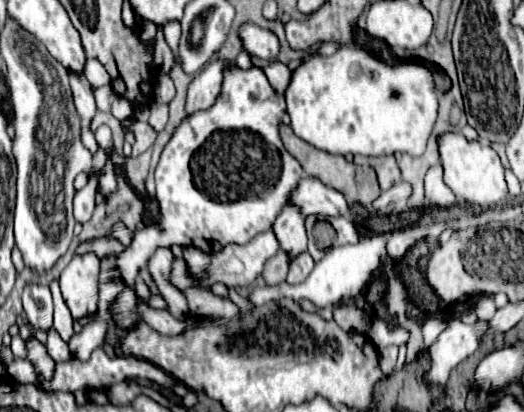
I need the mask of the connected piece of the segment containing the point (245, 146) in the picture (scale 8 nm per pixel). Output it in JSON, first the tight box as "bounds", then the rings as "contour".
{"bounds":[118,66,302,284],"contour":[[[234,66],[224,74],[222,92],[216,104],[210,110],[190,114],[176,128],[172,140],[166,144],[160,156],[156,168],[156,200],[160,206],[160,224],[150,224],[142,230],[136,230],[132,244],[118,252],[118,264],[128,284],[136,280],[138,270],[146,266],[146,262],[158,248],[194,246],[206,254],[214,254],[226,244],[246,244],[258,232],[272,228],[278,212],[288,206],[290,192],[298,188],[298,180],[302,178],[298,160],[284,148],[280,138],[282,116],[282,98],[270,86],[260,68],[240,70]]]}

